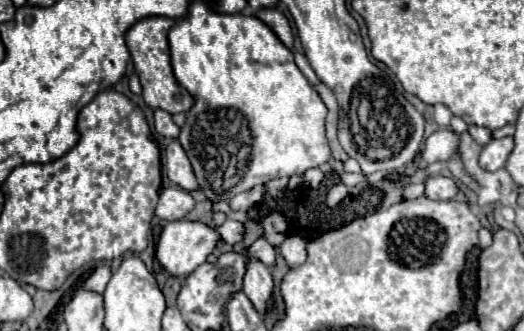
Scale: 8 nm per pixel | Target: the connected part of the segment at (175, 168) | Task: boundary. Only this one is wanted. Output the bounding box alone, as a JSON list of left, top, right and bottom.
[166,140,198,192]

